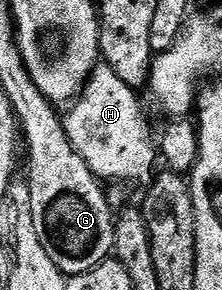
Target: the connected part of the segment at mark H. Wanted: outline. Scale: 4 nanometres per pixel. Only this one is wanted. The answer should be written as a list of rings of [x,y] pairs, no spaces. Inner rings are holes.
[[[105,64],[95,66],[86,81],[86,87],[76,101],[65,111],[62,123],[72,140],[72,148],[88,164],[94,177],[110,182],[142,182],[155,177],[156,140],[150,136],[150,128],[142,115],[139,95],[131,86],[124,84],[116,72]]]

